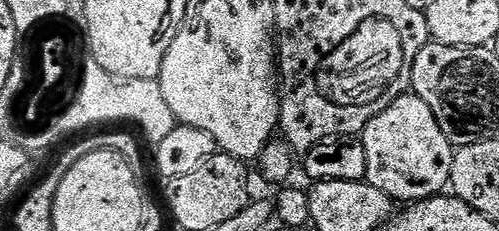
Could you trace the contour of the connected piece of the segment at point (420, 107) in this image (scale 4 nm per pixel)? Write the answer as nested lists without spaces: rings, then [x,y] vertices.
[[[420,96],[397,97],[373,122],[364,126],[361,139],[367,155],[366,183],[381,190],[392,202],[429,200],[450,185],[456,149],[445,138],[441,126],[437,126],[437,118],[433,118],[433,110],[425,106]]]

